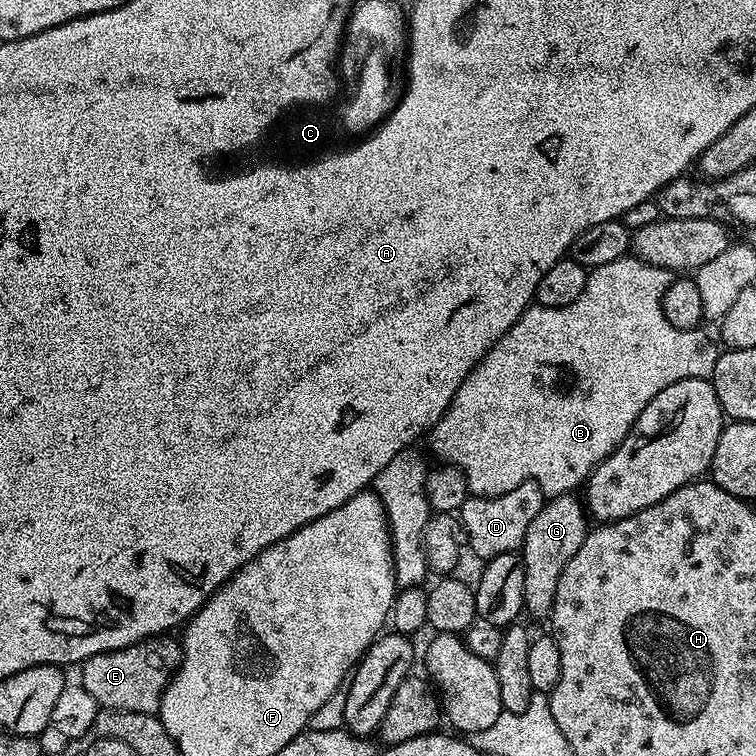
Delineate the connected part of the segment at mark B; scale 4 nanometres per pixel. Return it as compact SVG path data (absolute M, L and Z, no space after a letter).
M634 254L618 258L618 262L606 262L606 266L598 266L588 273L586 290L570 302L570 306L551 308L538 303L531 303L528 309L498 338L498 342L487 354L480 359L470 370L470 374L458 386L458 394L450 402L450 406L442 414L440 421L432 425L430 437L432 436L432 448L441 457L441 461L455 464L466 474L469 493L473 496L497 496L506 494L506 490L514 490L527 480L538 482L540 489L544 491L545 497L566 496L575 493L587 481L587 478L596 467L604 461L611 452L626 438L628 430L634 426L638 414L646 410L646 406L666 386L674 386L674 382L683 380L708 380L714 370L714 362L718 362L721 349L717 341L704 333L704 330L678 330L666 322L666 314L662 310L662 298L664 292L669 288L674 279L673 273L667 272L665 268L650 266L645 260L639 260Z

